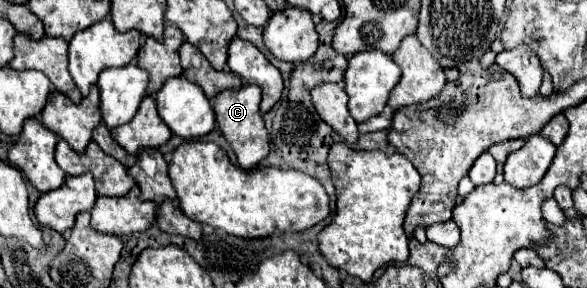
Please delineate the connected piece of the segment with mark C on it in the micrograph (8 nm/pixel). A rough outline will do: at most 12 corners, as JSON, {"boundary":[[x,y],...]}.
{"boundary":[[246,84],[214,98],[216,124],[244,170],[270,152],[258,104]]}

